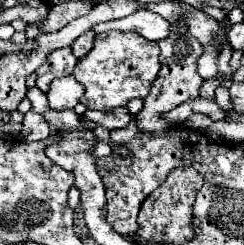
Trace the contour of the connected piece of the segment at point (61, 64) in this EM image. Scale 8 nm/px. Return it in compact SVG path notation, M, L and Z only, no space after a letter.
M71 47L55 49L47 55L45 63L37 69L37 87L47 93L49 83L57 77L65 77L73 73L73 67L77 65L77 57L71 53Z

